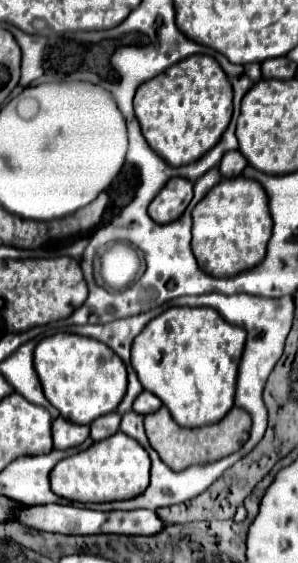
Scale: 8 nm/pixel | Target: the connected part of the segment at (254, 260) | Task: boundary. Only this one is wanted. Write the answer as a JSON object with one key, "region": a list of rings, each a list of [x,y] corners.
{"region":[[[225,178],[193,208],[193,254],[199,268],[215,278],[229,278],[257,266],[271,238],[271,216],[267,194],[259,182],[249,178]]]}

